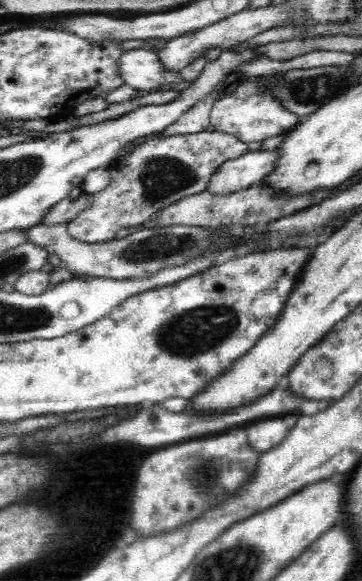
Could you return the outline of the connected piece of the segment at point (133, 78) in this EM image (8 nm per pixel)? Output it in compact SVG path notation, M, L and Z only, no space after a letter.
M141 49L126 50L120 61L120 76L130 89L154 89L166 83L176 83L178 72L166 70L157 53Z

